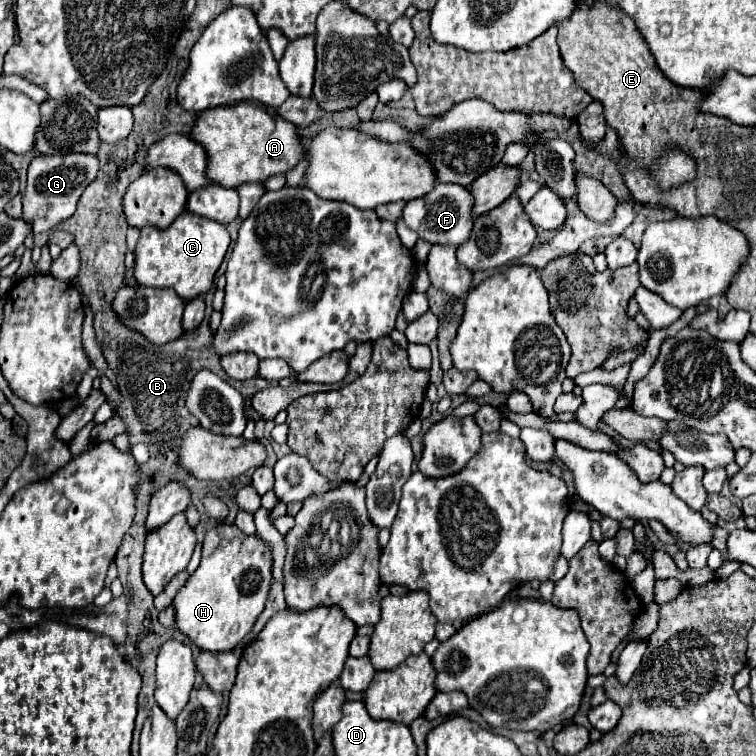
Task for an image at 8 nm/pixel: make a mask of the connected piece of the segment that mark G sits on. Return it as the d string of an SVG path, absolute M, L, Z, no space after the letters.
M54 154L54 156L34 156L28 166L26 194L22 196L24 220L32 224L34 234L46 232L76 212L78 198L84 188L96 178L98 158L94 154Z

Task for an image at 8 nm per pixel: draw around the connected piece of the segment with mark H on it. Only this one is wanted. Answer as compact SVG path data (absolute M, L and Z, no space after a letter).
M220 524L206 532L202 562L194 574L190 574L186 586L174 598L176 628L186 634L202 652L222 654L236 648L236 644L252 630L256 618L264 610L268 590L272 584L272 550L270 544L258 536L246 536L242 530L230 524Z

